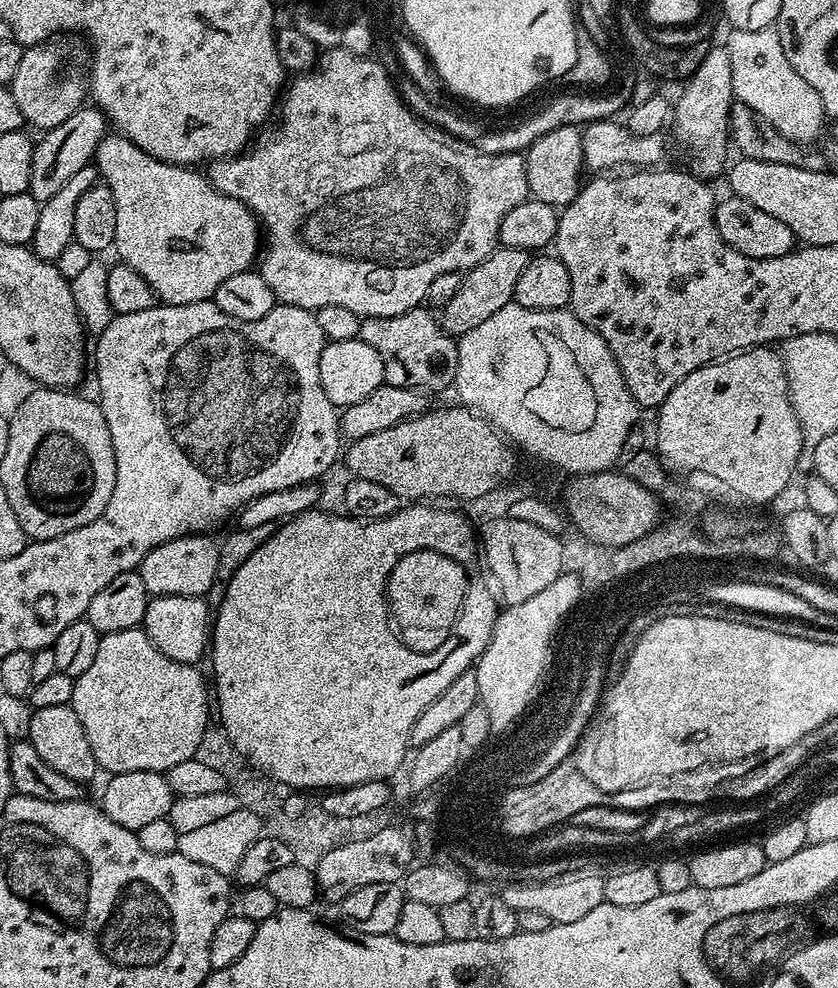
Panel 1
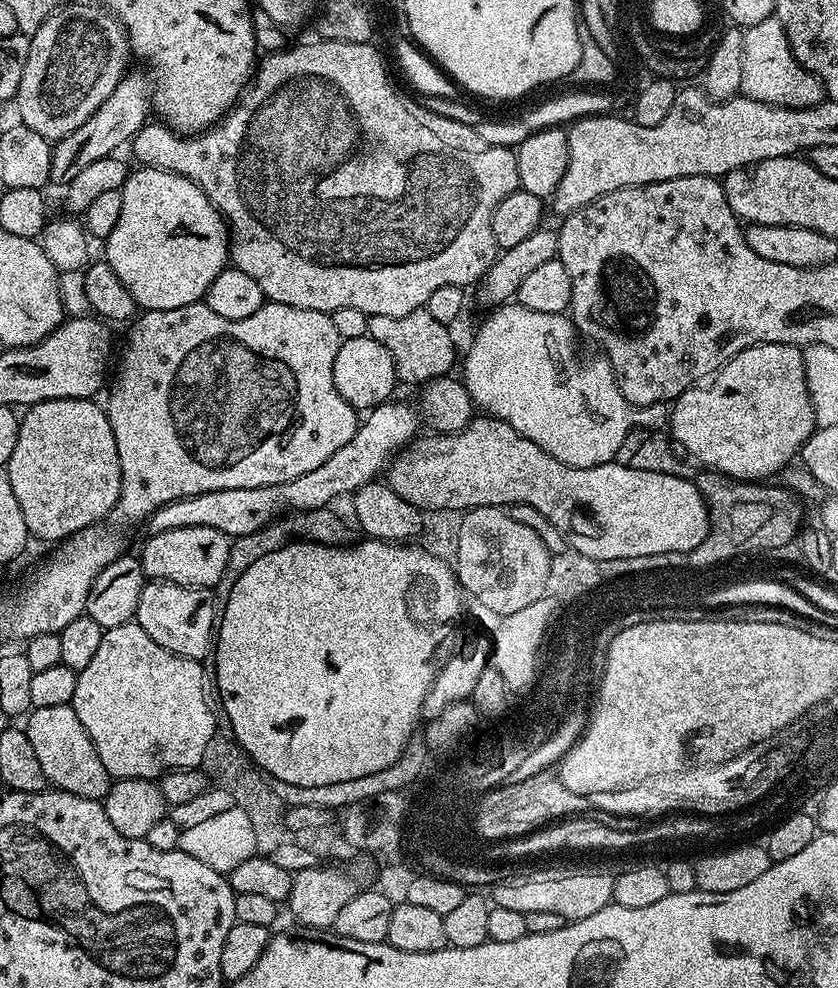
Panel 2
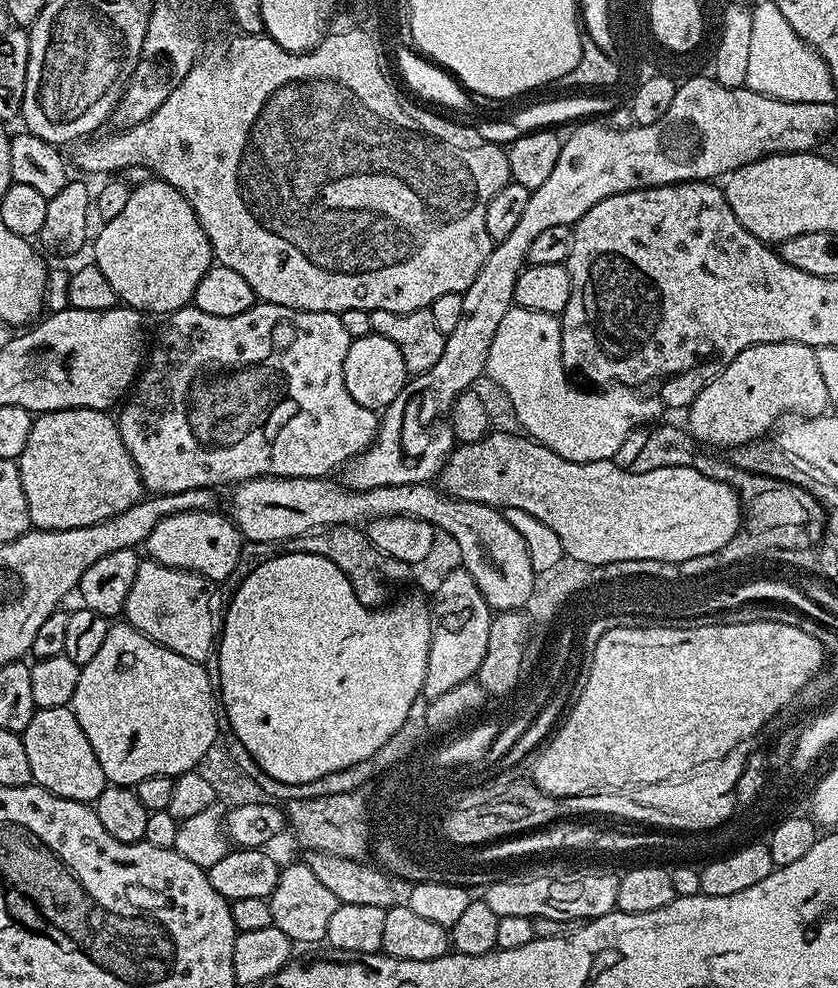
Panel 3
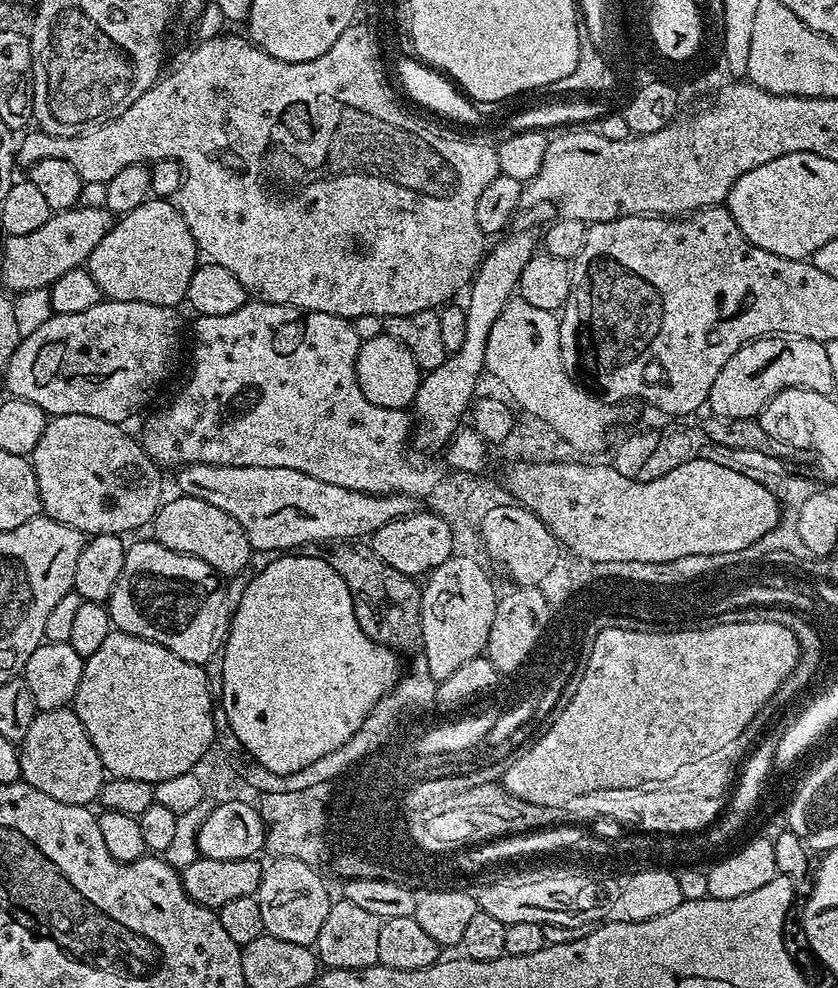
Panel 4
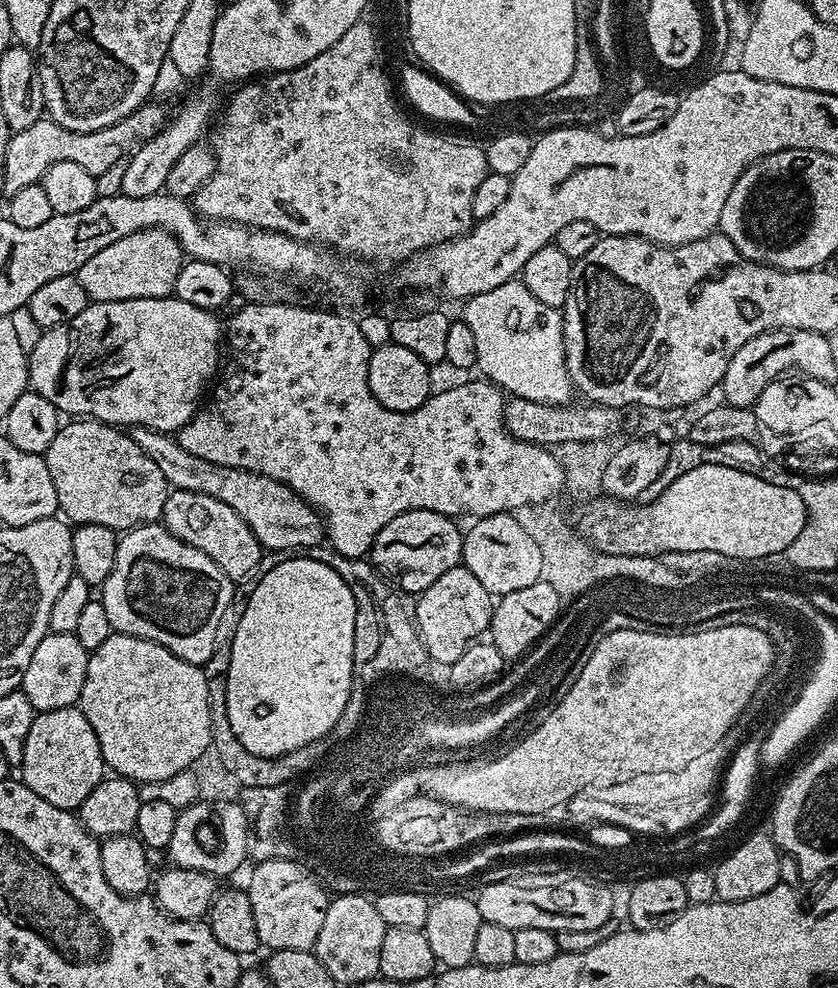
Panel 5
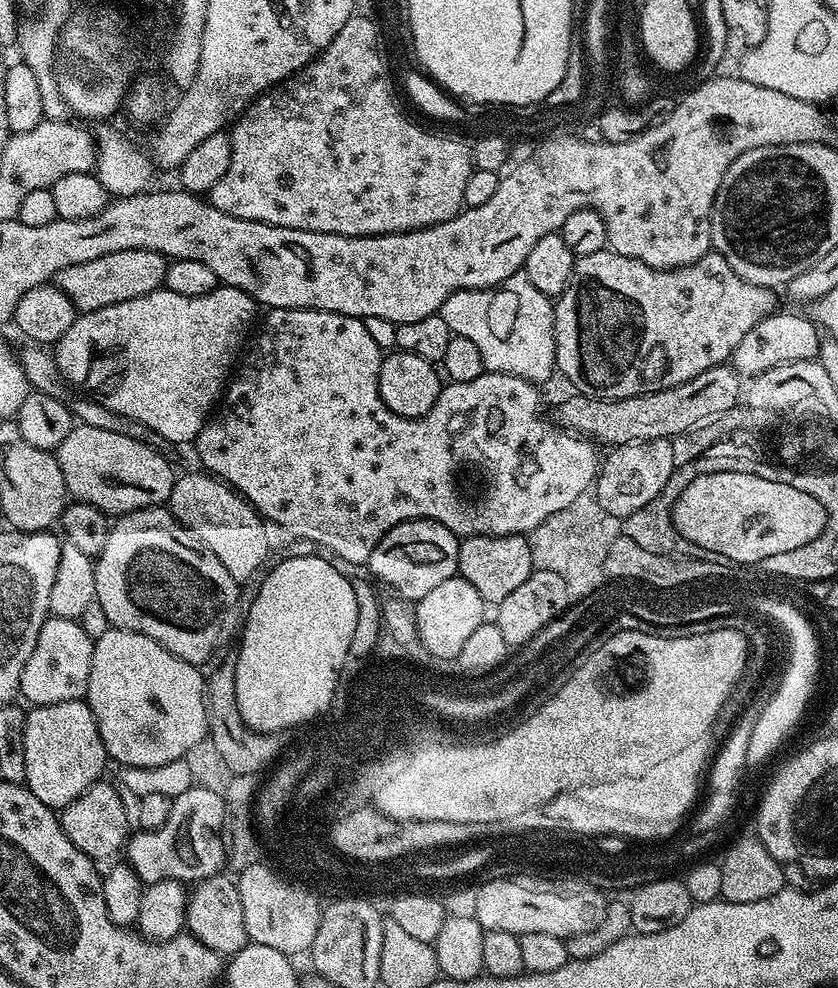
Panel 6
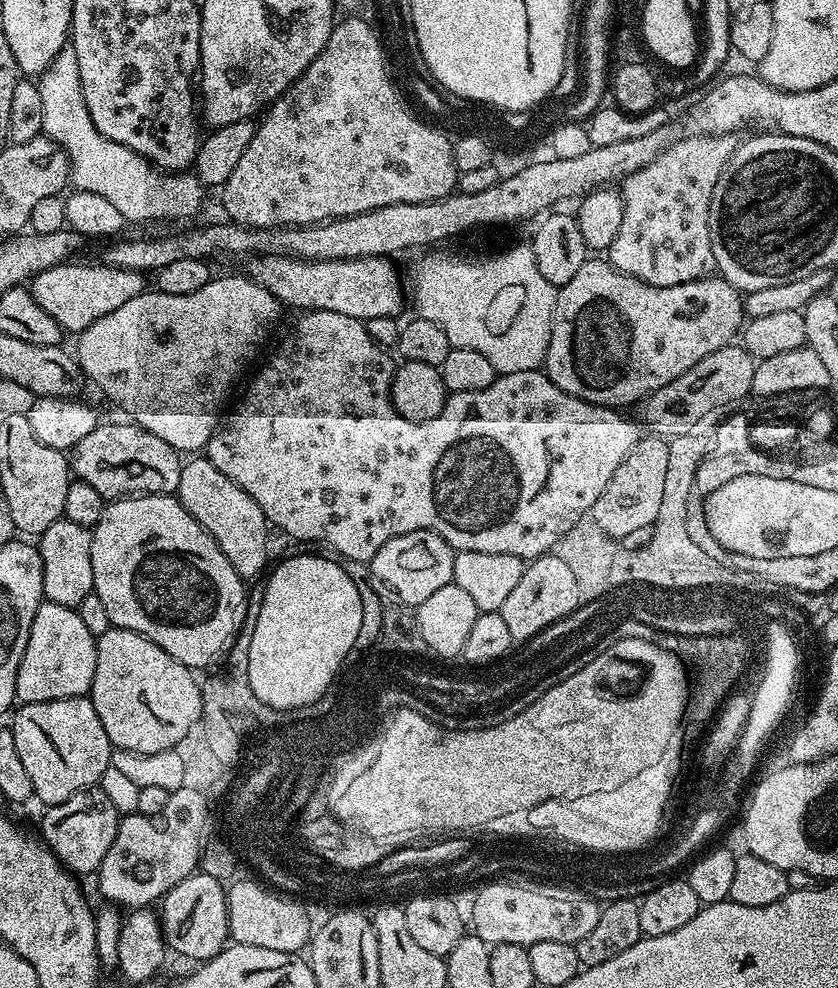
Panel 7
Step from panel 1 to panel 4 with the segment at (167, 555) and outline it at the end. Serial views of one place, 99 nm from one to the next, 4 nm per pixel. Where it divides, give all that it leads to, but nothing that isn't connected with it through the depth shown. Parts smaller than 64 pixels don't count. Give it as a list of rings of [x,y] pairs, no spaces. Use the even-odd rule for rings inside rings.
[[[173,495],[173,500],[165,499],[156,512],[150,525],[151,539],[175,552],[181,552],[194,558],[202,558],[221,577],[229,578],[238,574],[253,559],[254,550],[238,522],[226,514],[226,510],[218,510],[218,506],[210,506],[210,502],[202,502],[202,498]]]

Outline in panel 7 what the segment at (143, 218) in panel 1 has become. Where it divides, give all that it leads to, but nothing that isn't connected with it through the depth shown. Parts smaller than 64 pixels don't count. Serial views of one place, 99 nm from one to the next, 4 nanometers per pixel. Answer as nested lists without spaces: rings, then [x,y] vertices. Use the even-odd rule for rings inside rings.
[[[65,262],[58,266],[50,266],[50,270],[42,270],[37,276],[33,276],[30,281],[30,290],[34,294],[34,302],[50,314],[58,326],[68,334],[79,334],[86,330],[98,318],[106,318],[106,314],[114,314],[118,306],[123,306],[125,302],[130,302],[130,298],[140,295],[145,291],[145,273],[135,272],[134,270],[122,270],[121,268],[111,268],[108,264],[97,262],[97,264],[72,264],[76,262]]]

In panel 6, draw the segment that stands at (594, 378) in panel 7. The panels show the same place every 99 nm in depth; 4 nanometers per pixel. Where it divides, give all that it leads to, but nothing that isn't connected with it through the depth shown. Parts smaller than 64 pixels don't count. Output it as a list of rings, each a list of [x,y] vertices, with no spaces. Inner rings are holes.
[[[611,250],[602,252],[595,252],[594,254],[586,254],[577,259],[575,266],[572,268],[572,277],[566,286],[566,290],[558,297],[554,304],[554,311],[556,314],[556,366],[559,375],[564,375],[570,383],[573,384],[575,391],[581,396],[593,396],[594,398],[602,398],[603,400],[617,400],[618,398],[630,398],[638,394],[650,394],[658,390],[666,390],[678,386],[682,382],[690,382],[690,378],[698,378],[698,374],[702,374],[702,370],[710,370],[710,366],[718,366],[725,362],[731,361],[734,350],[738,346],[738,342],[742,342],[742,338],[746,338],[746,334],[750,334],[750,330],[754,330],[754,326],[758,326],[758,322],[762,322],[766,317],[771,316],[773,312],[777,311],[778,304],[776,304],[777,293],[771,288],[763,288],[762,286],[754,286],[750,282],[746,282],[742,278],[738,278],[738,274],[734,274],[734,270],[730,270],[730,262],[726,262],[726,258],[722,258],[714,250],[709,250],[702,258],[698,258],[698,262],[687,264],[681,268],[651,268],[646,266],[646,262],[628,258],[622,254]]]

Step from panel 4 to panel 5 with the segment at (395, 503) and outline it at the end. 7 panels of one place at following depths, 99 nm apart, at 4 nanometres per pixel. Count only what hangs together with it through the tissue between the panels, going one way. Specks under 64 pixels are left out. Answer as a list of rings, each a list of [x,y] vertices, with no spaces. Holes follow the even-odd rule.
[[[136,426],[131,429],[130,435],[133,442],[142,449],[142,454],[149,456],[157,464],[158,470],[162,470],[162,478],[166,478],[169,489],[194,490],[196,494],[210,494],[210,498],[226,502],[226,506],[235,510],[238,518],[250,526],[261,549],[268,551],[269,548],[272,552],[288,554],[293,550],[309,550],[321,543],[326,529],[320,513],[297,492],[290,490],[290,486],[274,478],[266,478],[260,472],[206,462],[206,458],[190,454],[190,450],[183,448],[175,435],[166,432]]]

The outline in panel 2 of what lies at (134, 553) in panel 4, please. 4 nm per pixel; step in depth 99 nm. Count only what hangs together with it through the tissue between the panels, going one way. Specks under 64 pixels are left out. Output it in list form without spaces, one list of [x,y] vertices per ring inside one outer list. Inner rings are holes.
[[[154,580],[145,583],[142,598],[138,598],[138,610],[134,620],[135,623],[142,626],[142,630],[146,630],[146,634],[150,634],[150,638],[154,638],[154,642],[158,642],[158,646],[162,646],[182,658],[203,661],[204,655],[207,652],[209,655],[214,648],[214,629],[218,624],[218,614],[214,610],[214,596],[211,588],[187,588],[165,580]]]

